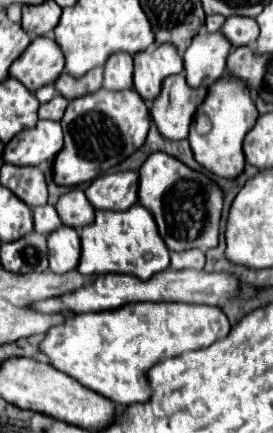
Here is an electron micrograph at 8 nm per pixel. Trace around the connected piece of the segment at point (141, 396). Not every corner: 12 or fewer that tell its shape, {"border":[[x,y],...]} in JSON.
{"border":[[128,303],[46,331],[50,365],[114,401],[230,333],[220,307]]}

